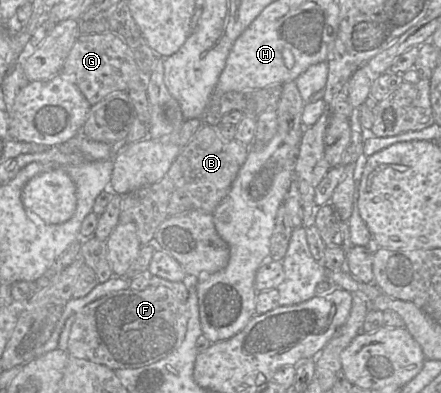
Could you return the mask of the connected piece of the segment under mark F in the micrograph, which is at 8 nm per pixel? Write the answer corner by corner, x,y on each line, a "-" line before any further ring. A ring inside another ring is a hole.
164,286
114,291
74,315
66,352
111,370
143,367
178,349
185,338
188,319
186,302
179,302

